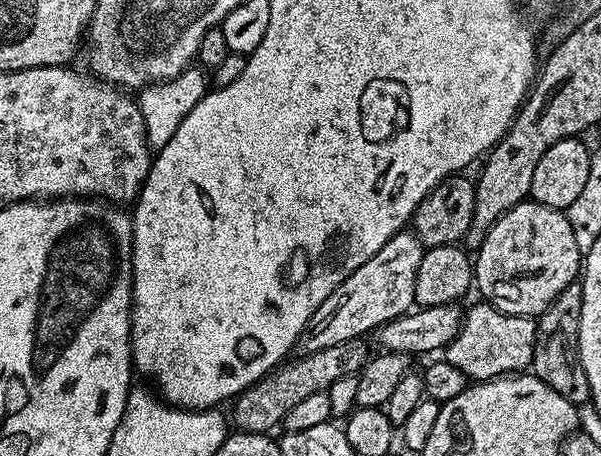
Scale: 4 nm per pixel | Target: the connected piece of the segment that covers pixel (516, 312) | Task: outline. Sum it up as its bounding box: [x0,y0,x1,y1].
[472,198,584,317]

